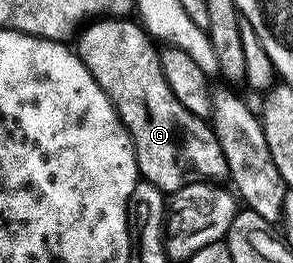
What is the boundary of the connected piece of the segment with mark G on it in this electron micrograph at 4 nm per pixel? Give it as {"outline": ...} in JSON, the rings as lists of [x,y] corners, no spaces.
{"outline":[[[100,18],[89,23],[79,36],[80,61],[108,95],[132,137],[136,167],[143,179],[149,180],[161,192],[171,194],[184,187],[184,175],[207,178],[212,182],[227,177],[226,158],[222,146],[218,146],[211,123],[186,110],[186,106],[174,98],[174,90],[170,90],[162,74],[157,45],[152,45],[155,44],[153,37],[135,19]]]}

